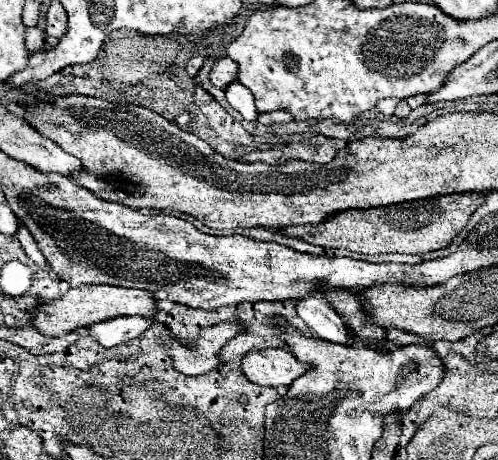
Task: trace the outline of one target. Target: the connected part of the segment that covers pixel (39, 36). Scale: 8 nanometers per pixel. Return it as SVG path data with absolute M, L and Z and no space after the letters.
M31 27L27 29L27 47L29 51L43 51L45 49L45 29L39 29L39 27Z

